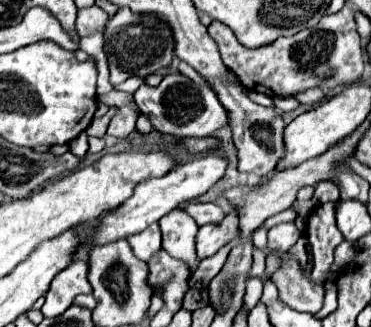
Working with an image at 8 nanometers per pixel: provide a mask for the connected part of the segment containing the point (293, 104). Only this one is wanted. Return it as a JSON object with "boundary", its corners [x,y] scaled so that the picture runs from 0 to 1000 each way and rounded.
{"boundary":[[[744,297],[739,303],[739,321],[755,333],[755,339],[792,339],[809,327],[809,309],[798,297]]]}

